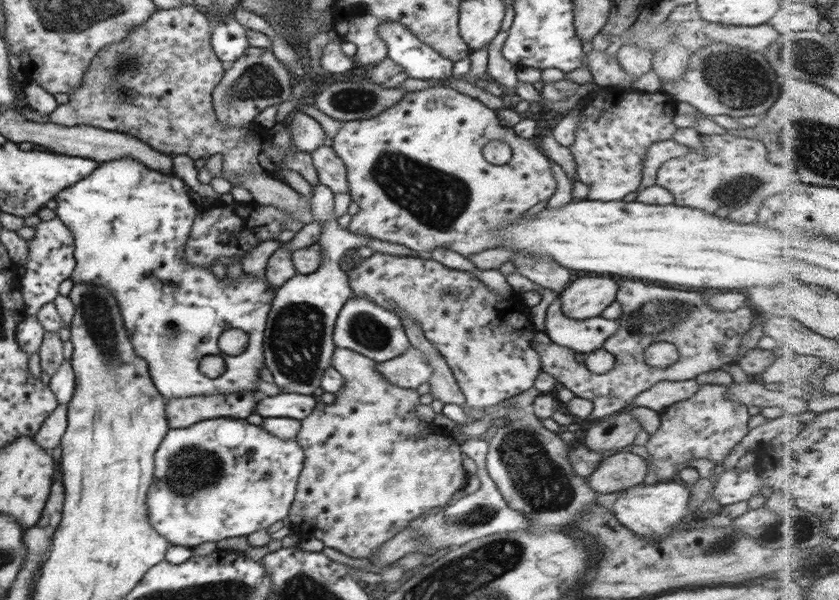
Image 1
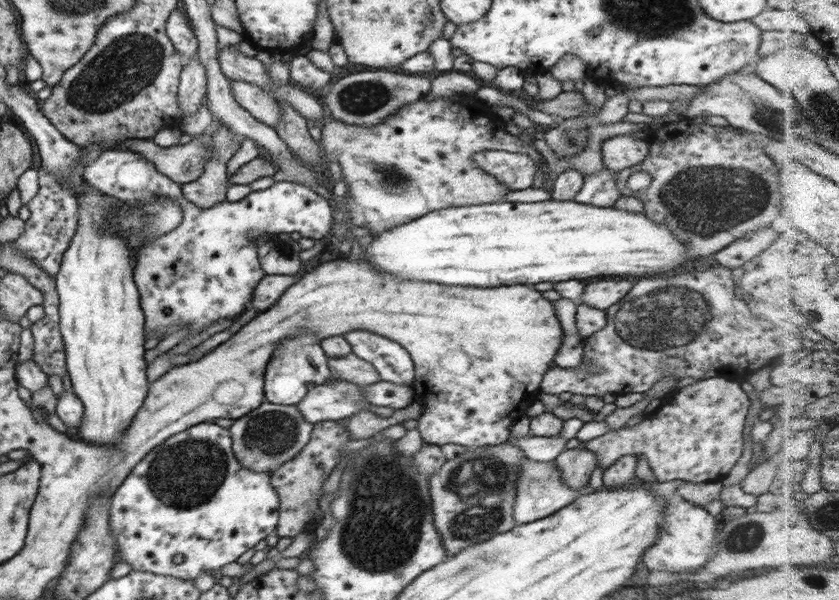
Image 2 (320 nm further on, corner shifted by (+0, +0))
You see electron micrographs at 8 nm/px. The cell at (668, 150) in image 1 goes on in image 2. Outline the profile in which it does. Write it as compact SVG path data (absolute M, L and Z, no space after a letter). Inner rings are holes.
M620 133L604 141L601 159L604 167L621 171L646 160L649 150L650 146L645 141Z

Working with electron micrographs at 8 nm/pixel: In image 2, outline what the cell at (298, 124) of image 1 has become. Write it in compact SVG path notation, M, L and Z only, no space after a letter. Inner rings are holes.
M230 81L231 91L236 102L254 118L275 128L281 117L281 106L277 104L274 96L271 97L264 89L258 85L250 84L250 82Z

